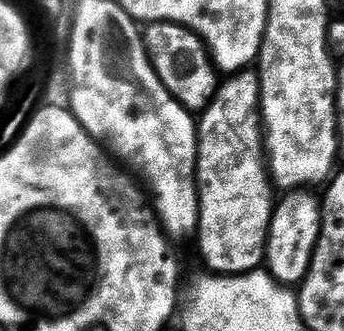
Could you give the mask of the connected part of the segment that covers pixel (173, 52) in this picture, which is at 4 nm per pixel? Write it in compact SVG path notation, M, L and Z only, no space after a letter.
M153 22L144 29L143 39L145 51L149 53L149 61L157 71L163 86L177 99L184 108L204 110L208 108L218 87L218 73L211 59L211 53L202 37L196 32L182 28L179 24Z

